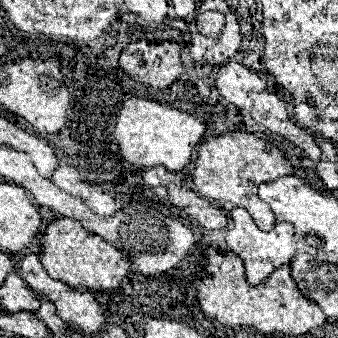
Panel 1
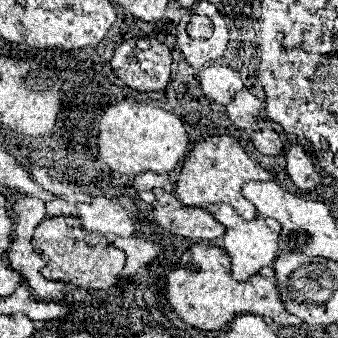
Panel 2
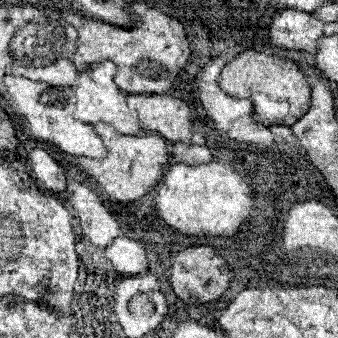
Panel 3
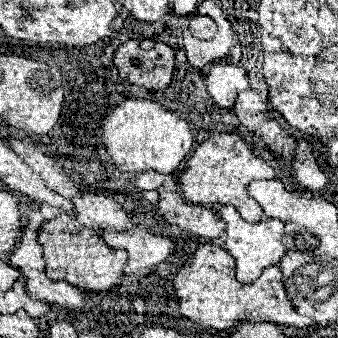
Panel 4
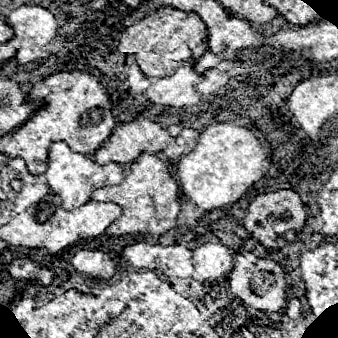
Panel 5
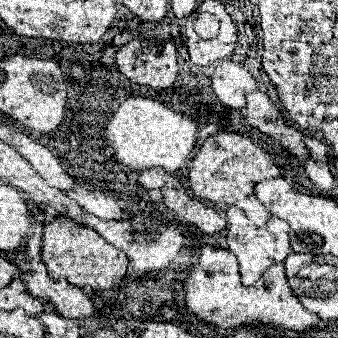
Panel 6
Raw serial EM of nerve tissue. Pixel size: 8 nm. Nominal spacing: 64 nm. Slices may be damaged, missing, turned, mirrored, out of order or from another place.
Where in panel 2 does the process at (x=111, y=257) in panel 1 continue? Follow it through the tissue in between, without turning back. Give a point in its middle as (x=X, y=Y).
(x=86, y=259)

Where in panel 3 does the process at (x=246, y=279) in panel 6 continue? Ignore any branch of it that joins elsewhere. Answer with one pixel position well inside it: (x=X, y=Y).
(x=98, y=98)

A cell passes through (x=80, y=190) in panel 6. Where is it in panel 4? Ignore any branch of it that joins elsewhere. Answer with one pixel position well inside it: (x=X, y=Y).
(x=95, y=210)

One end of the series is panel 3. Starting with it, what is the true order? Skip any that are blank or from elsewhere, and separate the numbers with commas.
3, 5, 2, 4, 6, 1

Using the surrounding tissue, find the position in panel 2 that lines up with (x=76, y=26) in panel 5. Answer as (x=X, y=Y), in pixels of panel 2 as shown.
(x=120, y=327)

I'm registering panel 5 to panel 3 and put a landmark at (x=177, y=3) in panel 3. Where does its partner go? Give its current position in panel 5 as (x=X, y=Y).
(x=60, y=52)

